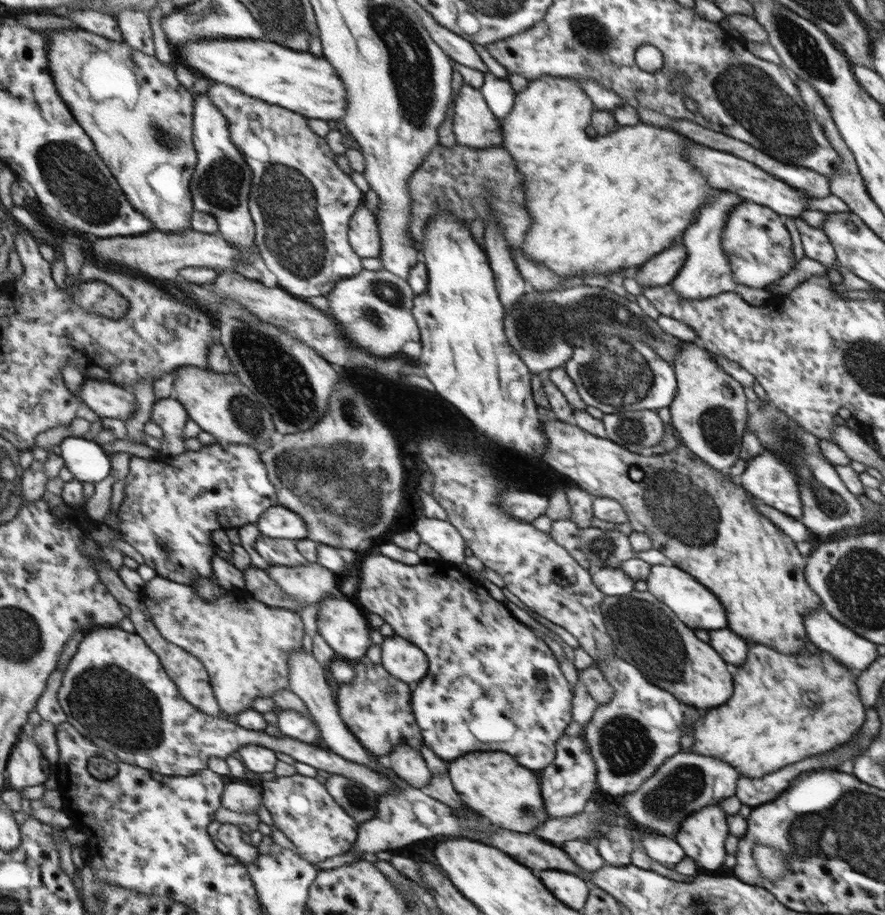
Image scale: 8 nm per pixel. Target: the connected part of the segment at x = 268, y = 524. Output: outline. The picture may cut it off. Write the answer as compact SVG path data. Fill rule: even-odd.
M286 506L270 508L257 523L262 535L282 539L309 539L310 528L298 512Z

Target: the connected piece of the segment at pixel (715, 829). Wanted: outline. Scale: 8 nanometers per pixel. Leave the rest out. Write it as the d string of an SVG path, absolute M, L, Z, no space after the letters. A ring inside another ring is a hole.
M720 804L702 807L689 815L682 832L675 841L684 849L685 855L694 859L710 873L720 872L724 862L724 842L728 836L728 816Z

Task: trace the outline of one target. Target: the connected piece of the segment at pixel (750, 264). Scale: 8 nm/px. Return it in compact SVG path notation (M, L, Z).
M743 199L730 211L725 224L724 247L729 253L733 275L738 283L758 289L760 292L778 282L778 278L786 276L794 264L792 240L778 215L766 205Z

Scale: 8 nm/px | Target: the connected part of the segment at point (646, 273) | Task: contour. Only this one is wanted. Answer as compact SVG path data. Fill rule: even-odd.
M683 241L673 243L660 255L654 255L654 258L640 267L634 278L642 290L646 286L666 285L676 278L676 274L684 266L684 260L686 260L686 247Z

